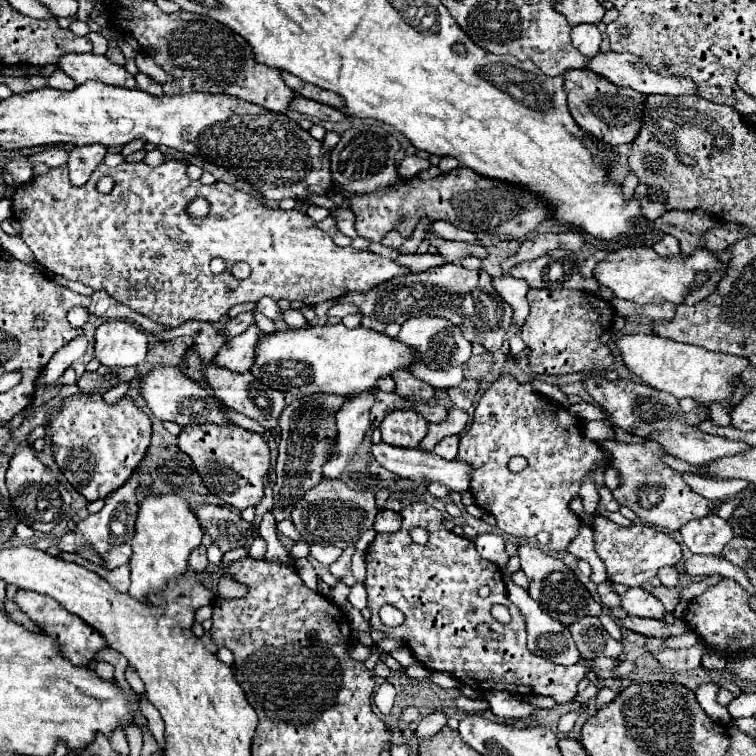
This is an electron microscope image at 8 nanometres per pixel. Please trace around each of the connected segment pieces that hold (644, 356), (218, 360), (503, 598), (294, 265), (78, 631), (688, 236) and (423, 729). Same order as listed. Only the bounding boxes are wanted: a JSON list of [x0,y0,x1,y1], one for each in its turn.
[[616,334,748,410],[214,324,260,372],[364,502,588,702],[12,160,408,328],[14,590,106,666],[652,210,716,256],[416,712,448,742]]

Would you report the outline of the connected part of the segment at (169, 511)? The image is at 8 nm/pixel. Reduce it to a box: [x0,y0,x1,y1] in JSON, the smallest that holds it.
[130,494,202,600]

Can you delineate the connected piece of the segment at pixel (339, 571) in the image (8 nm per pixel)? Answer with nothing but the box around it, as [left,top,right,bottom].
[330,548,354,580]

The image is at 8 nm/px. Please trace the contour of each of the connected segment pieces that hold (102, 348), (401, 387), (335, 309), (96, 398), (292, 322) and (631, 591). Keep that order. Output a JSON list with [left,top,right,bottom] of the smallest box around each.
[[94,322,146,368],[394,370,434,398],[328,304,358,318],[48,392,150,500],[282,310,308,328],[620,588,666,618]]

